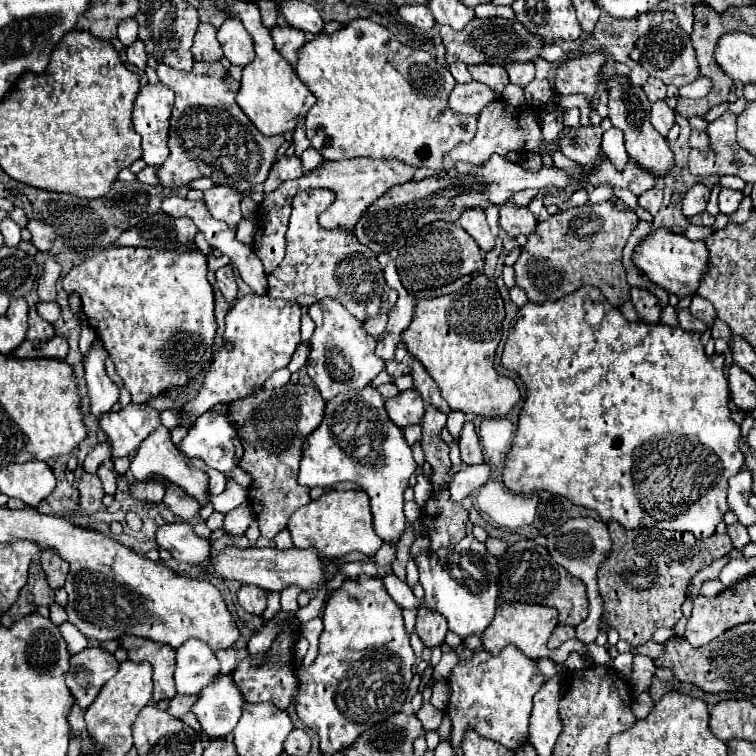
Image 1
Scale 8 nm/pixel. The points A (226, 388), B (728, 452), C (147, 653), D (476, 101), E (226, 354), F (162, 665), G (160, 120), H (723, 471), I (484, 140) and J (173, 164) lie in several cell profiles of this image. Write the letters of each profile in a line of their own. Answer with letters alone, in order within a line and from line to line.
A E
B H
C F
D
G
I
J

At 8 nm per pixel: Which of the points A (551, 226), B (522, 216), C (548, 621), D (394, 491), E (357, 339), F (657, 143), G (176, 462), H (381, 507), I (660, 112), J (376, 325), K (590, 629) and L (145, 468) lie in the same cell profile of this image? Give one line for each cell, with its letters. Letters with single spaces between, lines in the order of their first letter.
A
B
C
D H
E
F
G L
I
J
K

